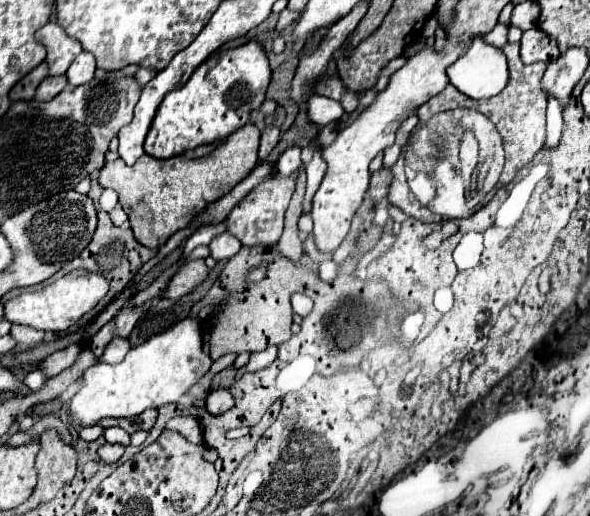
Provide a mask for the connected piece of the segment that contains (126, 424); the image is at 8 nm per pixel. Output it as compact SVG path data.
M146 410L138 418L130 418L130 420L128 418L104 418L97 424L103 428L122 426L124 430L128 430L128 433L132 434L136 430L150 430L156 422L156 416L158 416L156 410Z

